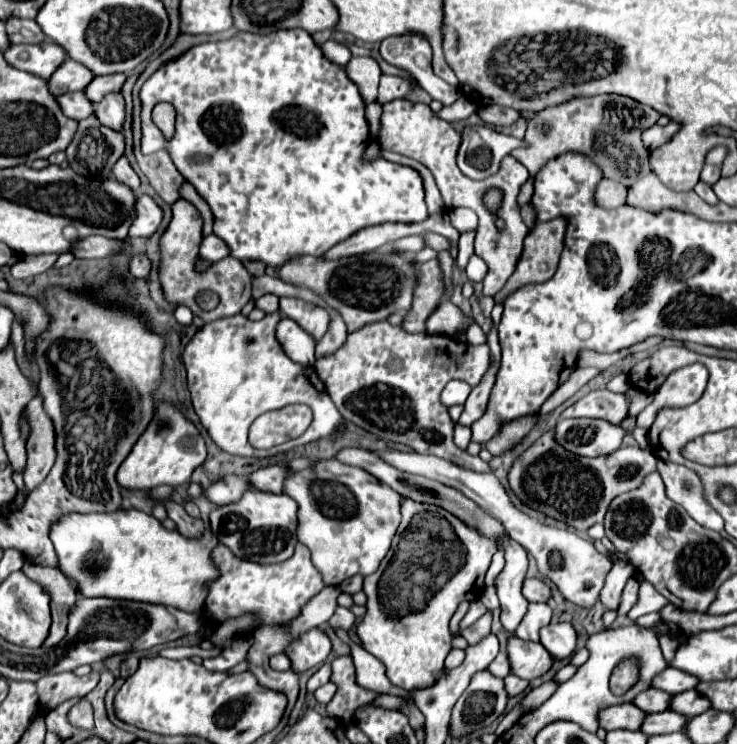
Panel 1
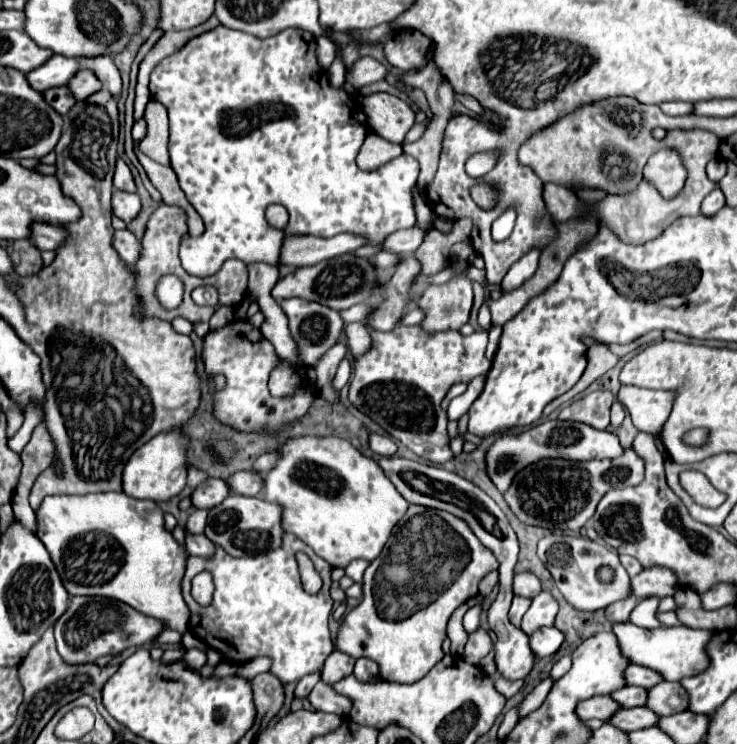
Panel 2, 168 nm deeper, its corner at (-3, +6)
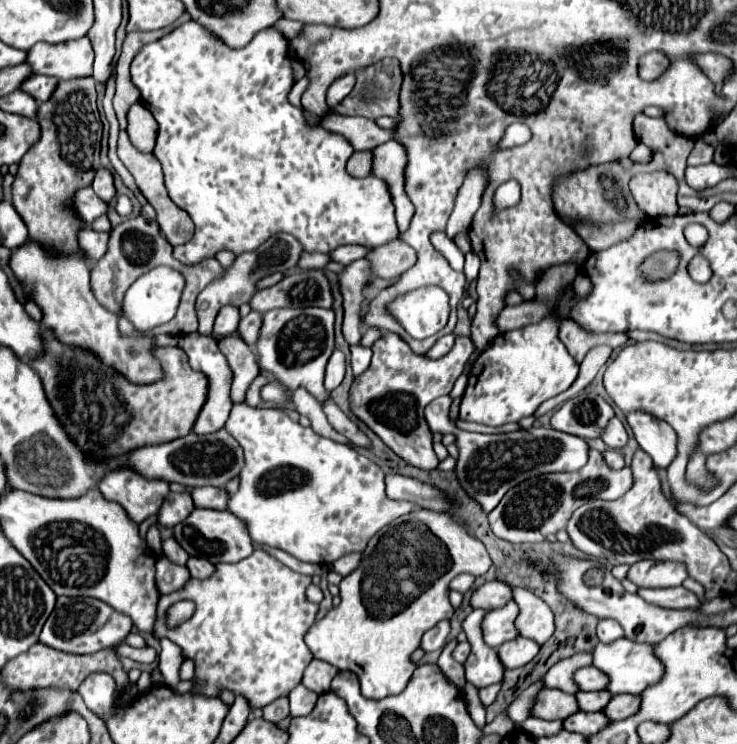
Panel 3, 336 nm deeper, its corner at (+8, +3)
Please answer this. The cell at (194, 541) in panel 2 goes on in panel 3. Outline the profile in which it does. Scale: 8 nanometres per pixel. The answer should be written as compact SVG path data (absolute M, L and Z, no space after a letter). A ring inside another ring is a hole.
M189 557L189 561L187 561L187 569L189 569L191 577L205 579L205 577L209 577L209 575L215 571L215 565L209 563L207 559L201 559L201 557Z

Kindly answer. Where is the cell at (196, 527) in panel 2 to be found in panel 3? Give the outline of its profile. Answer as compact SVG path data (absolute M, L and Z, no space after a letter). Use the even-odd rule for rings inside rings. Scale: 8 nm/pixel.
M171 537L171 539L165 539L165 541L163 541L163 553L165 553L173 563L177 563L177 565L185 565L185 563L187 563L187 559L189 559L187 551L177 543L177 539L175 539L175 537Z

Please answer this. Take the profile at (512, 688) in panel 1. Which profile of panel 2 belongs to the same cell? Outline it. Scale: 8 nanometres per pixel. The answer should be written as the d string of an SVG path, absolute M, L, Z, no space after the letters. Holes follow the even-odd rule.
M498 678L496 680L496 690L504 696L504 698L512 698L520 688L522 688L524 680L506 680L506 678Z

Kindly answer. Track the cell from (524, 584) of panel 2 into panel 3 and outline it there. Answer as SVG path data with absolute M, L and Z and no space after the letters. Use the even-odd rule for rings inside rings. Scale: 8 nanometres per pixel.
M495 579L495 581L491 581L491 583L481 585L481 587L473 593L471 605L473 605L475 609L491 611L491 609L503 607L503 605L509 603L511 599L513 599L513 585Z

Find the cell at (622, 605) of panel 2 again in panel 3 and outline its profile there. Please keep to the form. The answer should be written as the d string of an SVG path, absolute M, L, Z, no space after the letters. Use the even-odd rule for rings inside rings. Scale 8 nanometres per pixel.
M601 619L597 625L597 637L601 643L611 643L613 639L619 639L623 635L623 627L615 623L613 619Z

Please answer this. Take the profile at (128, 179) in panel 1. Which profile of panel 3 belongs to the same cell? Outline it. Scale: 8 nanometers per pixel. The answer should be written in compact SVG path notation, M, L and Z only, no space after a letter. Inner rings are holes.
M101 167L101 169L97 171L97 175L95 175L91 187L93 187L93 191L95 191L101 199L105 199L105 201L111 201L111 199L115 197L113 175L111 175L111 171L105 169L105 167Z

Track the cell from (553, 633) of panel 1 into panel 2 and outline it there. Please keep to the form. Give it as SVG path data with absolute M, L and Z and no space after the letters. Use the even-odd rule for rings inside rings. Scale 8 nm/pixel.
M540 628L534 634L528 636L530 638L530 646L532 646L532 654L536 658L546 658L558 652L558 648L564 642L564 634L558 628Z

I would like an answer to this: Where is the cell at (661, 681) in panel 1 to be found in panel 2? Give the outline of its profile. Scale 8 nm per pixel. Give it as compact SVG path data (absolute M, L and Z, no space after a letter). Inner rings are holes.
M628 666L624 670L624 682L628 686L640 686L640 688L652 688L654 684L662 682L660 676L656 676L656 672L650 672L648 668L642 666Z

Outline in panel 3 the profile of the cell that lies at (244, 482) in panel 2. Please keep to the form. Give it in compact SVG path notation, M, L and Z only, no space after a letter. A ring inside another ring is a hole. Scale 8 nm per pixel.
M197 487L191 491L195 499L195 507L211 507L211 509L227 509L229 495L223 487Z

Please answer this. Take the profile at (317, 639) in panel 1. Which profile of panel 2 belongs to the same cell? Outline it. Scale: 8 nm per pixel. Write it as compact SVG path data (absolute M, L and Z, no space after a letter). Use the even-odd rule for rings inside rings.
M284 534L284 544L266 556L232 558L222 548L216 548L214 558L210 560L188 556L182 596L190 608L190 630L196 638L218 650L222 658L232 664L244 664L252 658L268 656L272 660L270 674L276 674L286 686L318 672L334 650L328 630L328 616L332 612L332 598L328 594L330 582L330 564L316 556L312 548L294 534ZM298 552L310 556L314 570L324 582L318 594L308 594L302 588L296 562ZM202 570L208 570L214 578L214 598L208 608L196 604L190 596L190 582Z

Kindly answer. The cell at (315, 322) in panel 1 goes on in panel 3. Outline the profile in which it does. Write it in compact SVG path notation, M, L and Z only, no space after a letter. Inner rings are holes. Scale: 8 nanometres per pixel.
M285 307L265 313L259 341L255 345L259 367L273 373L285 387L305 387L319 401L323 401L325 395L329 395L323 387L325 365L335 349L333 323L335 313L321 307Z

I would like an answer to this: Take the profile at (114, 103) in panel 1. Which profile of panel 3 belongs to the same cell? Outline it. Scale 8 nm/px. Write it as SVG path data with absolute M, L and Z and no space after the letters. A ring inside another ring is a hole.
M87 37L57 45L37 43L27 53L27 61L37 75L51 75L65 81L93 77L93 47Z

